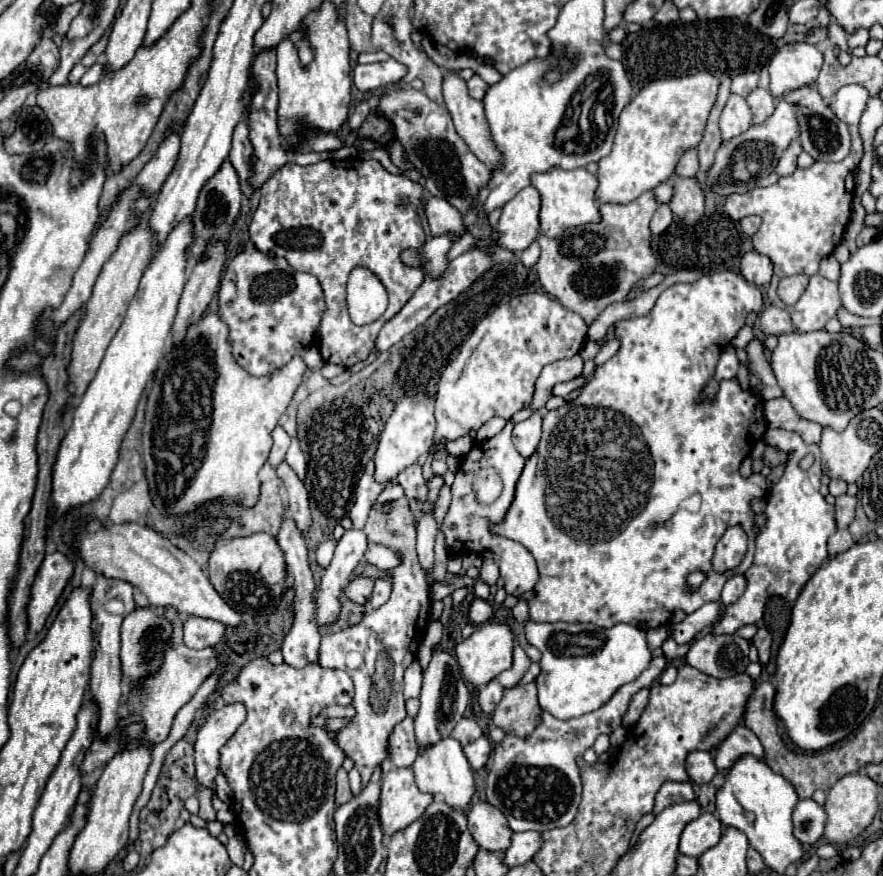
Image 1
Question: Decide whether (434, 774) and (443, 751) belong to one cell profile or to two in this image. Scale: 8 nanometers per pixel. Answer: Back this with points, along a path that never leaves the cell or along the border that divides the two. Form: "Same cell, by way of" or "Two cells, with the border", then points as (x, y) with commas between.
Same cell, by way of (439, 762)

